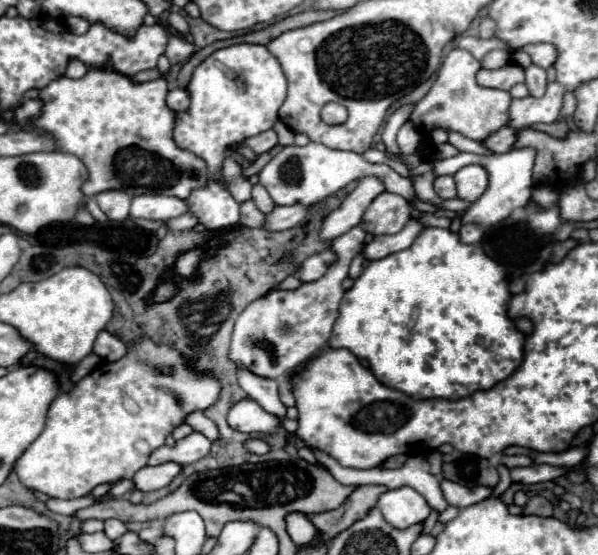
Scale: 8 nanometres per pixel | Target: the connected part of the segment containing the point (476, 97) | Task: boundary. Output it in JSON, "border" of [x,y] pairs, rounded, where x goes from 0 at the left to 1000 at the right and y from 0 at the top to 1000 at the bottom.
{"border":[[[756,88],[742,103],[732,124],[729,153],[722,153],[716,171],[702,178],[686,214],[696,225],[709,229],[712,236],[732,229],[742,236],[766,236],[776,247],[793,254],[809,254],[813,247],[829,240],[836,229],[849,225],[853,218],[849,196],[853,196],[856,175],[849,164],[803,157],[796,150],[796,106],[779,106],[779,103],[789,103],[789,99],[776,88]]]}

